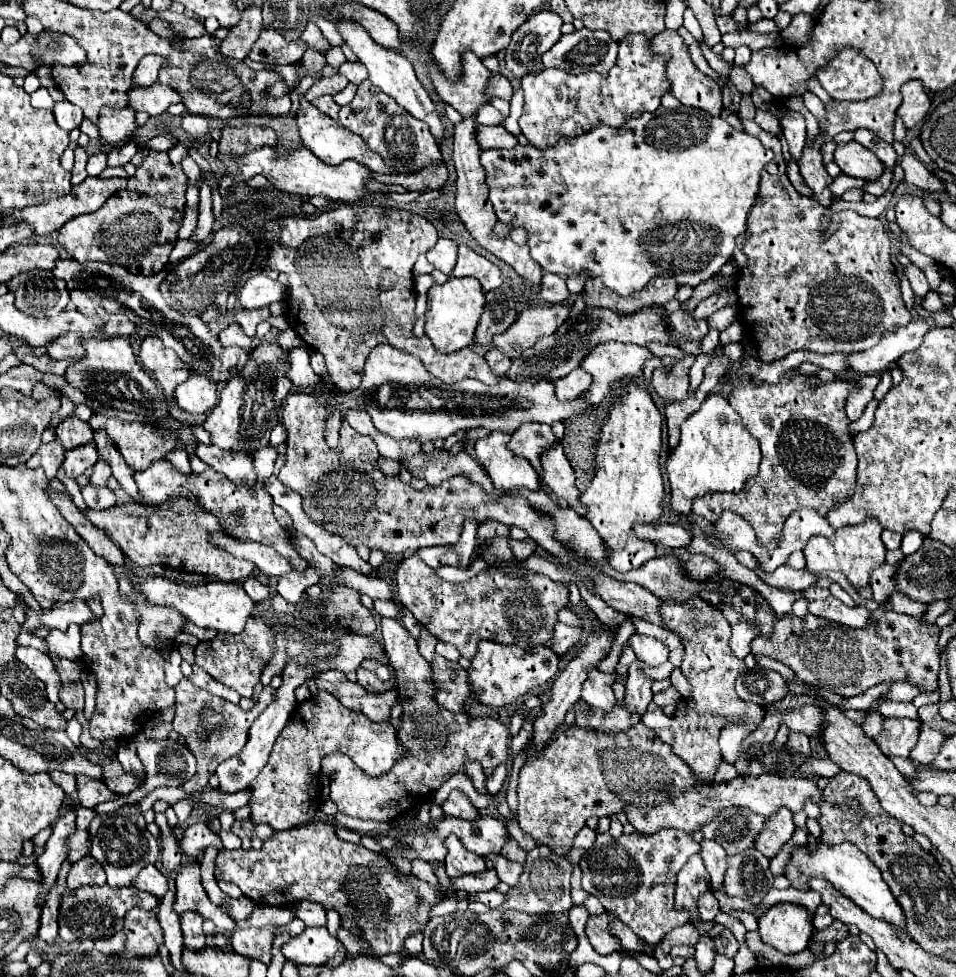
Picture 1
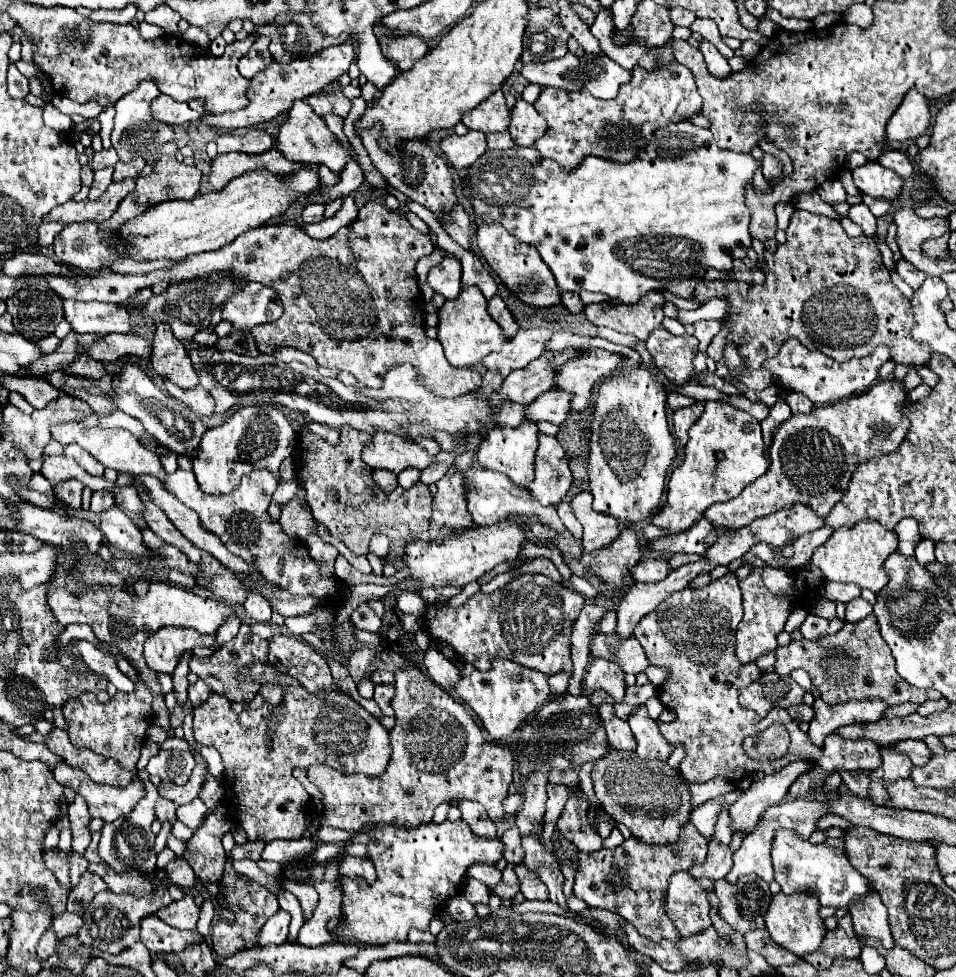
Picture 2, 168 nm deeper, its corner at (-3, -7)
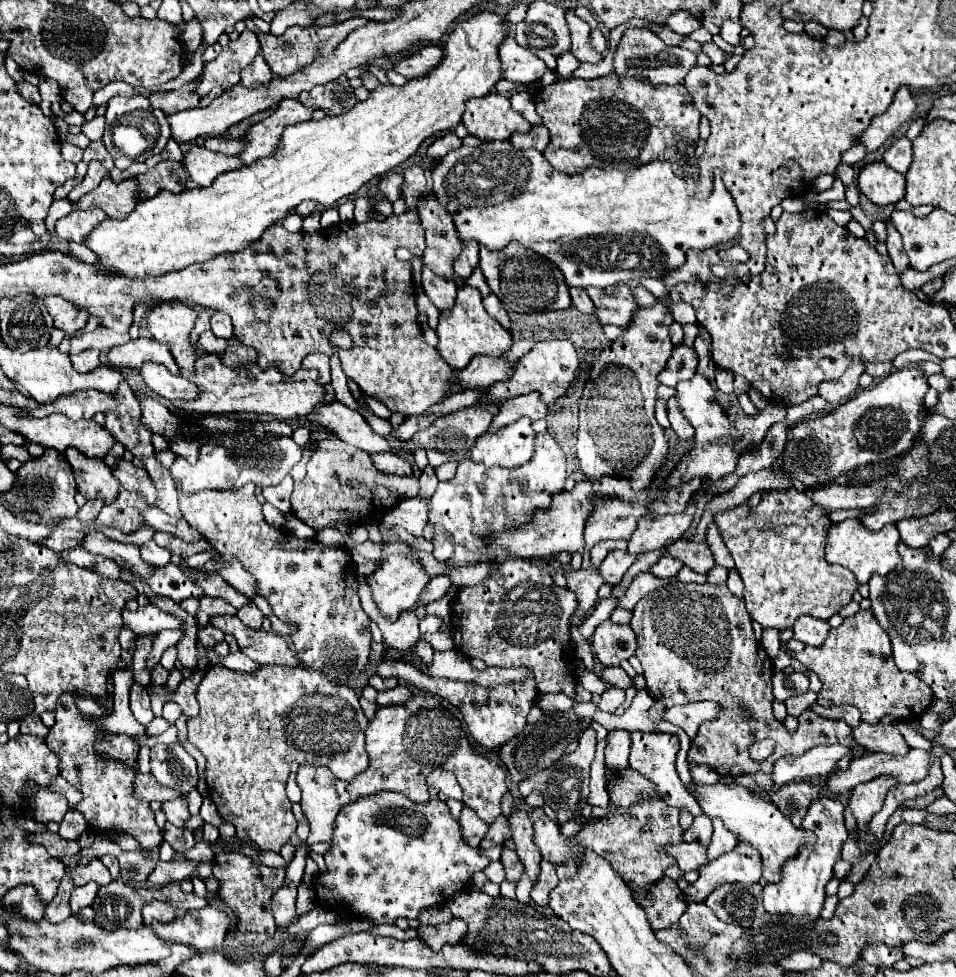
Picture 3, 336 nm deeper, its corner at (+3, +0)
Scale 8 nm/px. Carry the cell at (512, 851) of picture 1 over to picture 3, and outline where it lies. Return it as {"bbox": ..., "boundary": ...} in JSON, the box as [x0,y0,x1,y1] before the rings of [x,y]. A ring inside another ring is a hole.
{"bbox":[481,817,511,849],"boundary":[[[499,817],[497,821],[493,821],[493,823],[489,825],[489,833],[487,833],[487,837],[481,841],[481,845],[485,845],[485,849],[495,847],[495,845],[505,847],[505,843],[507,843],[509,839],[511,839],[509,819],[507,819],[507,817]]]}

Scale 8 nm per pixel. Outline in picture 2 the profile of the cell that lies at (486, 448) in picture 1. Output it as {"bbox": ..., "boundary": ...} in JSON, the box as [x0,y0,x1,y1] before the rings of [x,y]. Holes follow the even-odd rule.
{"bbox":[477,422,537,486],"boundary":[[[523,422],[519,428],[493,428],[483,436],[483,442],[479,446],[477,452],[477,460],[485,470],[495,470],[501,472],[505,476],[509,476],[515,484],[519,486],[527,486],[531,482],[531,474],[533,474],[533,458],[537,452],[537,424],[533,422]]]}

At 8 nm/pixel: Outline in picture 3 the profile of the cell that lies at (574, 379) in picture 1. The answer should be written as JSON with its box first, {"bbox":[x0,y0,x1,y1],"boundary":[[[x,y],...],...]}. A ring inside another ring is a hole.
{"bbox":[491,393,547,431],"boundary":[[[541,393],[511,397],[505,401],[505,405],[501,405],[501,413],[493,419],[491,431],[505,427],[513,421],[519,421],[521,417],[529,417],[531,421],[537,421],[543,419],[545,415],[547,415],[547,405],[545,401],[541,401]]]}

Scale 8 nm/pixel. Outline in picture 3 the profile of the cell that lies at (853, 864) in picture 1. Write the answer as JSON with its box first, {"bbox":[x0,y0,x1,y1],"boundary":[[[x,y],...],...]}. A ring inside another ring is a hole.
{"bbox":[693,783,813,883],"boundary":[[[723,783],[695,785],[693,795],[699,801],[705,815],[709,815],[711,819],[719,817],[729,831],[739,835],[739,841],[751,843],[761,853],[763,877],[769,883],[777,883],[781,879],[781,865],[785,865],[785,861],[797,857],[797,853],[803,847],[813,845],[813,833],[805,833],[805,829],[795,827],[785,815],[779,813],[779,809],[771,801],[765,801],[747,787],[723,785]]]}

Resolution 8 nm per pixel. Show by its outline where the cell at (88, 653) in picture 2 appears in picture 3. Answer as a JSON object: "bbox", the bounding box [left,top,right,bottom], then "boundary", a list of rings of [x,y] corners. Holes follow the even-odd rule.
{"bbox":[131,683,155,725],"boundary":[[[137,683],[131,685],[131,711],[141,725],[147,725],[155,717],[151,711],[151,705],[149,705],[147,689],[141,689],[141,685],[137,685]]]}

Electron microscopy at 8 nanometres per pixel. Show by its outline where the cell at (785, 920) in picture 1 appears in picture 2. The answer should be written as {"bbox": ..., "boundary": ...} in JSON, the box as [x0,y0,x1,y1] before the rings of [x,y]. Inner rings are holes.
{"bbox":[765,890,827,956],"boundary":[[[813,890],[809,892],[799,892],[799,894],[775,894],[771,900],[771,906],[765,914],[765,924],[769,930],[769,936],[773,942],[777,942],[779,946],[783,946],[785,950],[793,952],[795,956],[803,956],[805,952],[813,952],[819,948],[827,928],[823,924],[823,918],[819,916],[819,898]]]}

